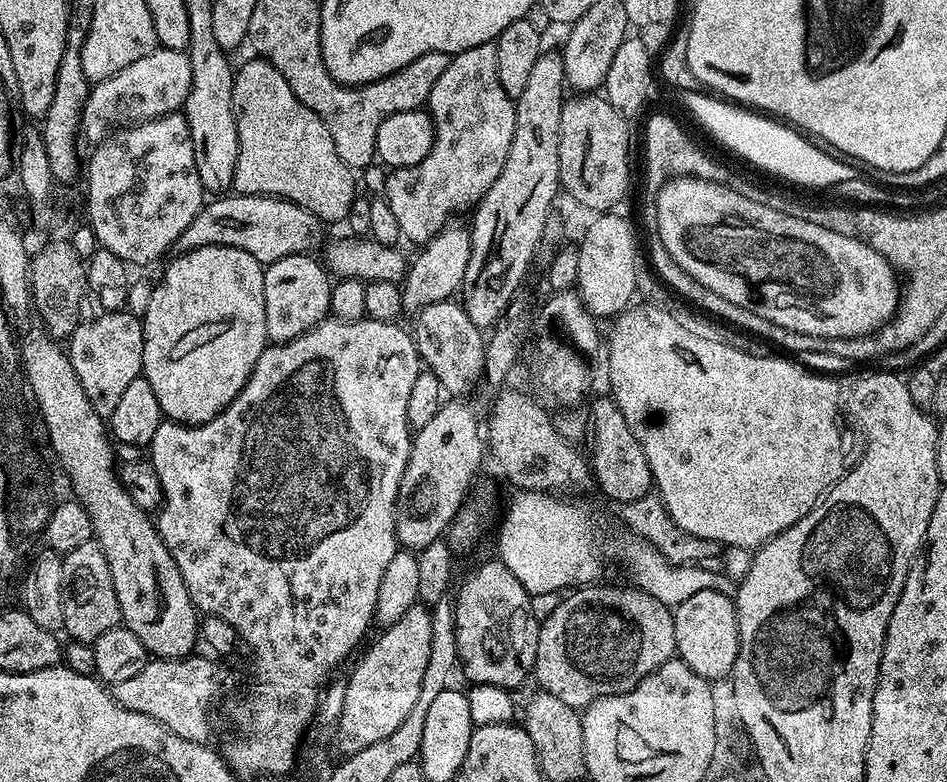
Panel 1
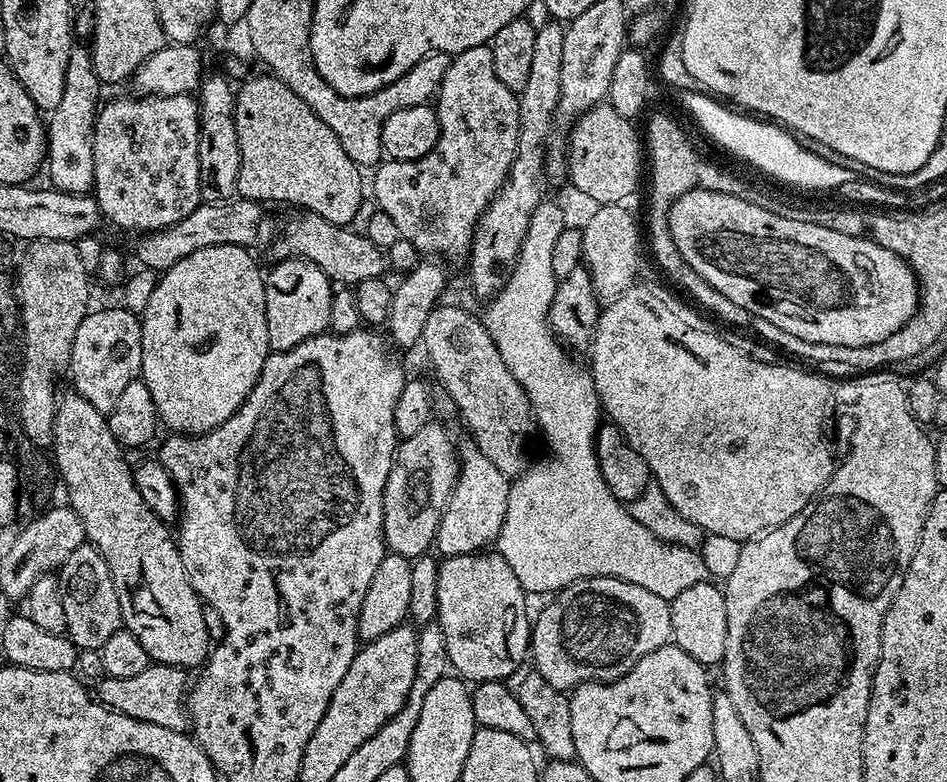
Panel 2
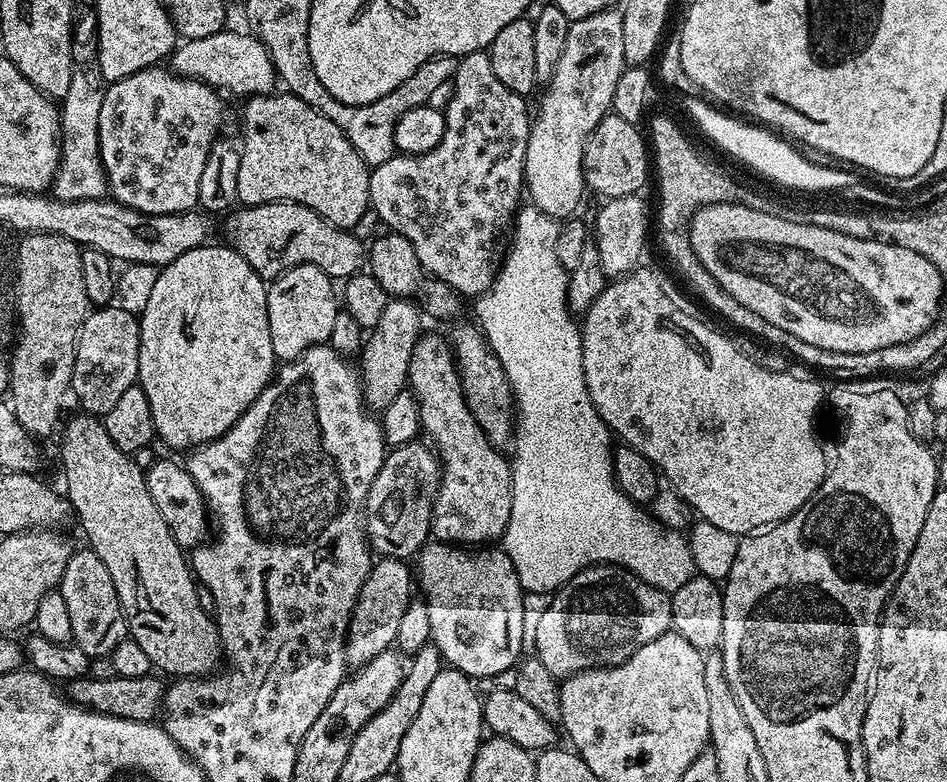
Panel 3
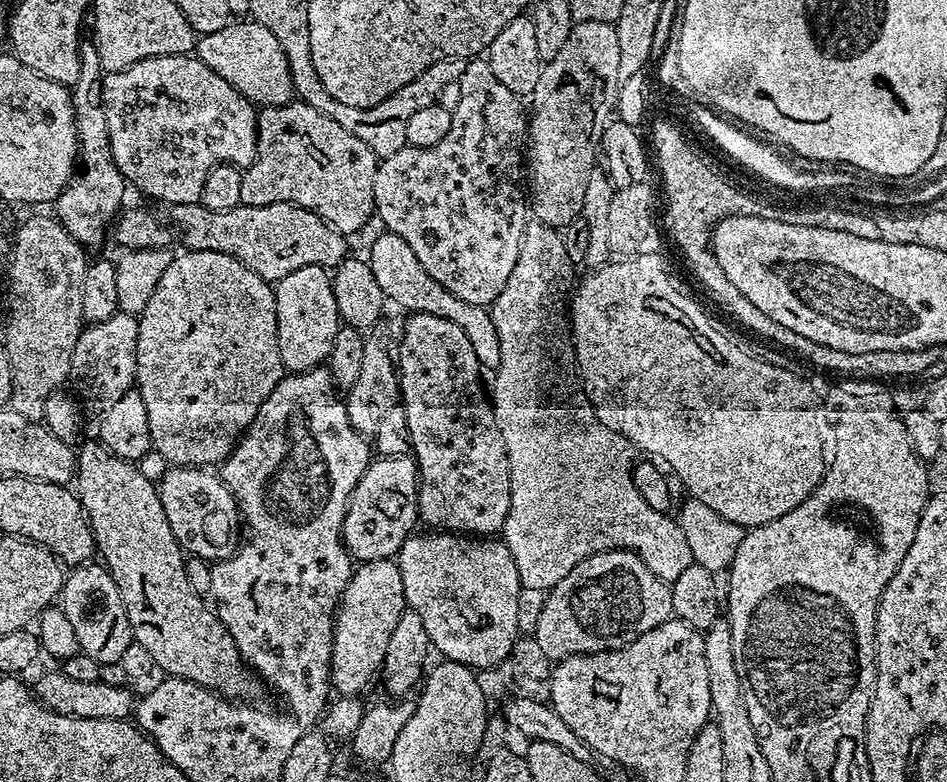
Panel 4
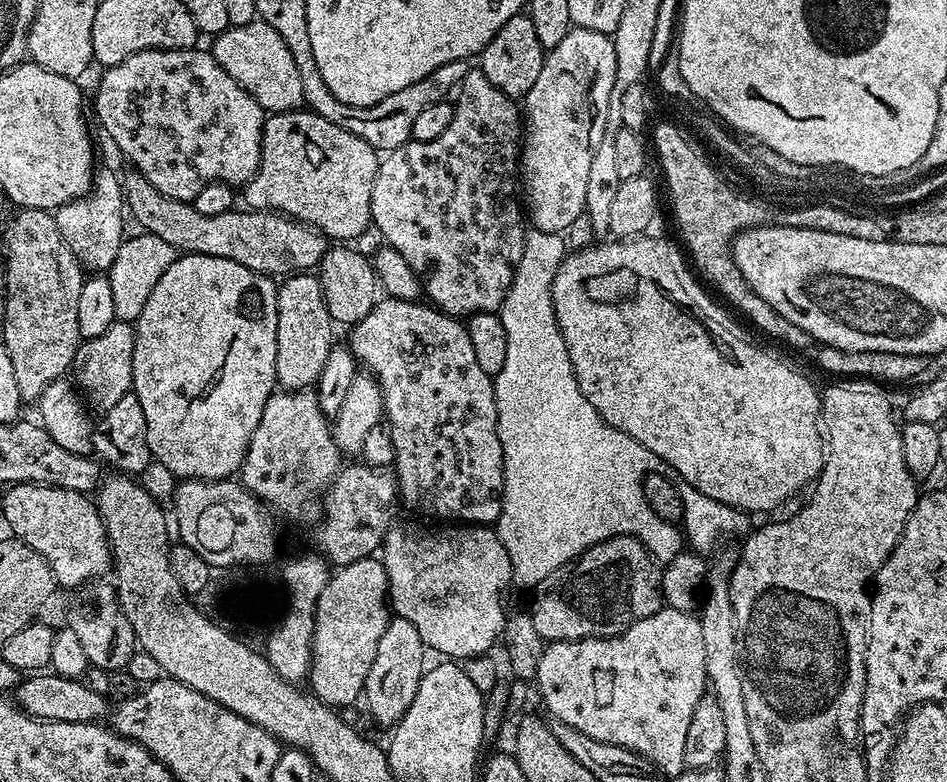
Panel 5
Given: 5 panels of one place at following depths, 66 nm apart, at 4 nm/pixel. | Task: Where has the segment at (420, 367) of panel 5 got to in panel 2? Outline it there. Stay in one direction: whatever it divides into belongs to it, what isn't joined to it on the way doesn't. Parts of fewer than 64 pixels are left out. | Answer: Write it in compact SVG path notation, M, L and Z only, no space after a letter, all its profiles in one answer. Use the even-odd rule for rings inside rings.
M466 442L458 448L458 459L460 461L460 475L456 477L456 485L448 499L446 510L442 514L442 522L436 531L435 551L443 557L471 556L477 552L483 552L489 546L495 545L502 530L502 522L506 522L506 506L510 498L510 480L482 454L476 443Z

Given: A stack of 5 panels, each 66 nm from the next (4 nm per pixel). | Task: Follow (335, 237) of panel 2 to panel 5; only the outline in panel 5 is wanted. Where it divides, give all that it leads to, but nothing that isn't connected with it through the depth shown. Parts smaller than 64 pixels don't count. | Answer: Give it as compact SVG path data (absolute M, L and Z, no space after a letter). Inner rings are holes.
M128 166L125 169L125 172L119 173L119 178L131 219L133 216L144 227L141 229L147 235L162 238L162 242L170 242L177 253L230 258L230 262L238 262L250 270L261 272L263 276L273 278L315 269L320 259L328 253L330 241L324 233L290 216L267 210L198 214L198 210L189 201L172 200L135 168Z

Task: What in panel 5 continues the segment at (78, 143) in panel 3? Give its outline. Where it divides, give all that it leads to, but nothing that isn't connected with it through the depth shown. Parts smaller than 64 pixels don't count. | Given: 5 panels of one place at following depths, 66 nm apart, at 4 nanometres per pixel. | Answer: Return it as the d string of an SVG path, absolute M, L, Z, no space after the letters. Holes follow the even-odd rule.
M104 168L95 173L92 178L92 187L84 196L75 200L68 200L60 208L55 209L58 234L70 246L74 258L88 274L107 273L108 267L118 258L118 250L124 244L124 216L126 220L126 205L124 191L120 185L119 175L110 169Z

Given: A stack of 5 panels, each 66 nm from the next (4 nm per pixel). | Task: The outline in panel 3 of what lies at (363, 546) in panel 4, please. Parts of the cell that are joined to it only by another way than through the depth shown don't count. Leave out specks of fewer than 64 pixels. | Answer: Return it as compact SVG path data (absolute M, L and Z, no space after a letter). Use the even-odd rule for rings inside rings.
M420 443L393 447L385 455L382 470L378 470L368 491L364 503L366 519L362 527L369 549L377 557L407 561L429 543L432 507L440 489L440 462L427 443Z

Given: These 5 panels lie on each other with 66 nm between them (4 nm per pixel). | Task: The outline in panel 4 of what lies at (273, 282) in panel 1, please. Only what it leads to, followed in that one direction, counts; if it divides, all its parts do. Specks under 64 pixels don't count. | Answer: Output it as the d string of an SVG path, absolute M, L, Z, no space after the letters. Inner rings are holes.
M302 266L302 270L294 270L286 274L286 278L275 281L276 293L276 337L278 338L278 354L282 358L285 369L289 373L309 372L311 368L321 367L327 361L330 350L334 346L334 338L342 327L338 314L338 302L334 302L332 277L329 269L322 266Z

